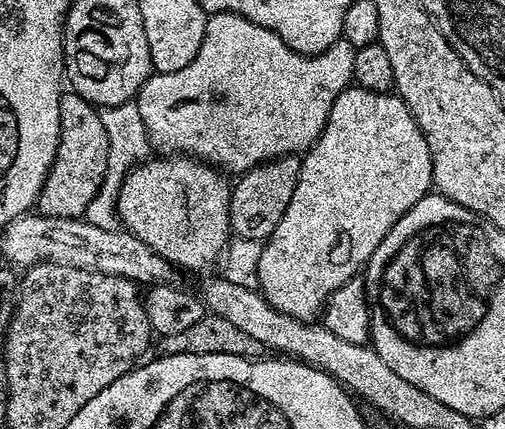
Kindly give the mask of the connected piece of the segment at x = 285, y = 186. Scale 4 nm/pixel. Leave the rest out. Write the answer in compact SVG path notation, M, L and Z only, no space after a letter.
M299 154L268 159L244 172L235 180L236 183L231 184L230 231L232 235L261 241L266 241L272 236L274 229L278 229L278 221L282 221L286 213L286 205L290 205L290 197L294 197L294 185L298 185L301 162Z

